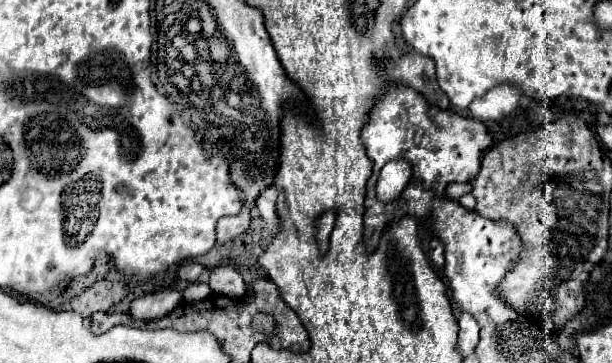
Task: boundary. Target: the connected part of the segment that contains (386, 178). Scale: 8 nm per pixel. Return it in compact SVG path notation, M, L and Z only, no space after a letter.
M393 159L385 163L377 181L377 199L383 203L393 203L401 197L403 189L411 179L411 163L407 159Z

